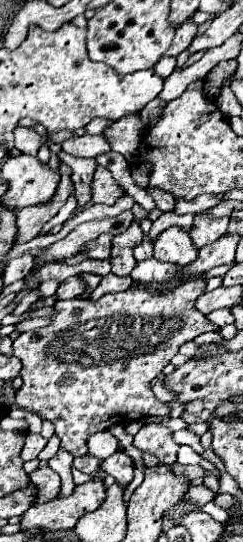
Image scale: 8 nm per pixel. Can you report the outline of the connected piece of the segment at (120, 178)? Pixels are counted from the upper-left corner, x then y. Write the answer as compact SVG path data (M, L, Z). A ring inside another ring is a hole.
M114 151L100 153L100 155L96 157L96 161L98 161L98 165L104 165L106 169L110 169L112 175L114 175L114 179L120 183L120 187L122 187L130 197L134 197L134 201L140 203L146 211L150 211L150 209L156 207L154 201L148 197L146 189L140 189L140 187L134 185L132 177L130 177L130 171L128 171L128 163L126 163L126 159L124 159L120 153L114 153Z

